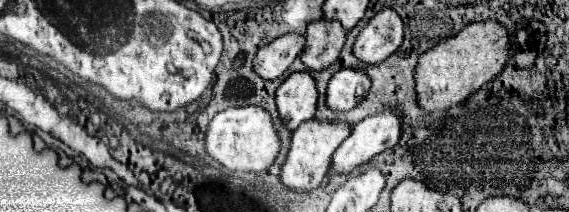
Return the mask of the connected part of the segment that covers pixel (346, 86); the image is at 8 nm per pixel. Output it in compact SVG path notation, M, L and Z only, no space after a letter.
M343 68L333 74L327 86L327 106L333 110L355 108L369 92L371 78L365 70Z

